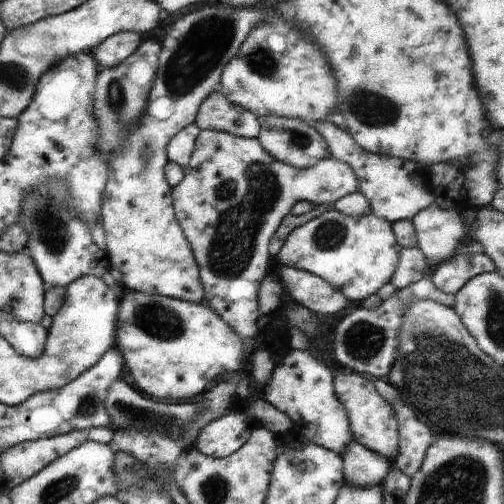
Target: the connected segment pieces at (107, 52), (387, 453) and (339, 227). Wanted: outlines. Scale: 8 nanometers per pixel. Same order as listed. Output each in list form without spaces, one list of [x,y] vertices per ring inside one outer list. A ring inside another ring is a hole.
[[[128,31],[119,32],[108,37],[94,50],[96,60],[104,69],[120,65],[131,56],[142,42],[142,36]]]
[[[337,369],[334,375],[335,391],[347,407],[348,418],[351,421],[351,433],[354,440],[364,445],[368,450],[392,461],[399,453],[399,432],[394,409],[387,399],[376,390],[375,381],[368,376]]]
[[[330,208],[292,230],[277,257],[282,266],[315,274],[352,301],[363,303],[384,285],[397,282],[402,250],[395,237],[394,224],[387,219],[374,214],[351,217]]]

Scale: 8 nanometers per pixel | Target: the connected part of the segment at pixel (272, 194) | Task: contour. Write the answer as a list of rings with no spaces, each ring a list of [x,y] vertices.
[[[204,129],[199,132],[190,160],[188,164],[183,167],[183,170],[184,178],[173,188],[175,192],[172,193],[172,198],[175,198],[176,218],[180,218],[180,226],[184,226],[184,232],[187,233],[188,242],[192,242],[192,246],[196,246],[195,259],[196,262],[200,262],[200,275],[202,275],[202,283],[206,290],[206,298],[204,298],[204,301],[224,319],[224,322],[228,323],[228,326],[231,326],[236,331],[236,334],[240,335],[240,338],[243,339],[243,343],[245,344],[245,349],[248,350],[249,354],[252,354],[252,350],[254,350],[255,346],[253,342],[260,331],[258,326],[260,314],[258,314],[257,310],[258,289],[264,277],[271,272],[271,269],[268,267],[271,255],[269,244],[276,229],[280,226],[282,219],[287,214],[290,214],[293,206],[300,201],[308,201],[313,205],[334,206],[335,202],[339,201],[342,197],[346,197],[359,190],[358,178],[355,171],[352,170],[352,167],[348,163],[336,160],[332,156],[318,162],[318,164],[314,165],[312,168],[299,169],[272,158],[272,156],[264,150],[264,147],[257,138],[249,139],[227,133],[226,131],[211,131],[210,129]]]

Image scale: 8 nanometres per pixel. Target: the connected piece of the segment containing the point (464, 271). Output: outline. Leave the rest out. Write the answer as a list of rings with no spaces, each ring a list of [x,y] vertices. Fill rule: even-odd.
[[[480,249],[459,253],[441,262],[432,272],[432,282],[445,293],[455,294],[466,282],[480,273],[496,271],[492,259]]]

